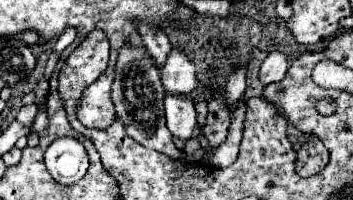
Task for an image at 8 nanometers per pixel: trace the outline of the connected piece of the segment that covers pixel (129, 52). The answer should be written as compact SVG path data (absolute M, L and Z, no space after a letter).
M131 46L121 48L111 98L115 104L117 118L123 120L125 132L135 142L139 142L147 148L153 148L153 150L157 150L157 152L161 152L161 154L177 160L177 162L193 162L193 158L185 158L185 154L175 148L173 138L165 126L165 112L163 112L165 90L161 86L159 68L155 66L155 62L151 60L151 56L147 54L145 48L131 48Z

